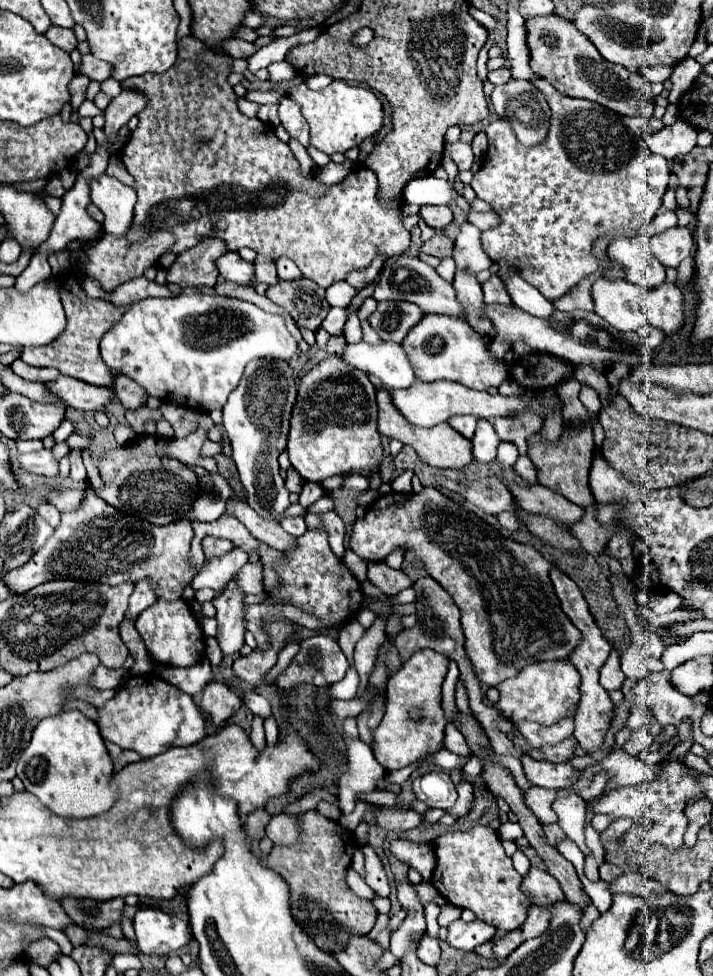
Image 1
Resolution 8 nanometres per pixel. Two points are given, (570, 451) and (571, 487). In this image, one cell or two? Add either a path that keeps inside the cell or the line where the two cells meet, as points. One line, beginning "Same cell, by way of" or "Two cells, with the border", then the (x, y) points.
Same cell, by way of (567, 469)

